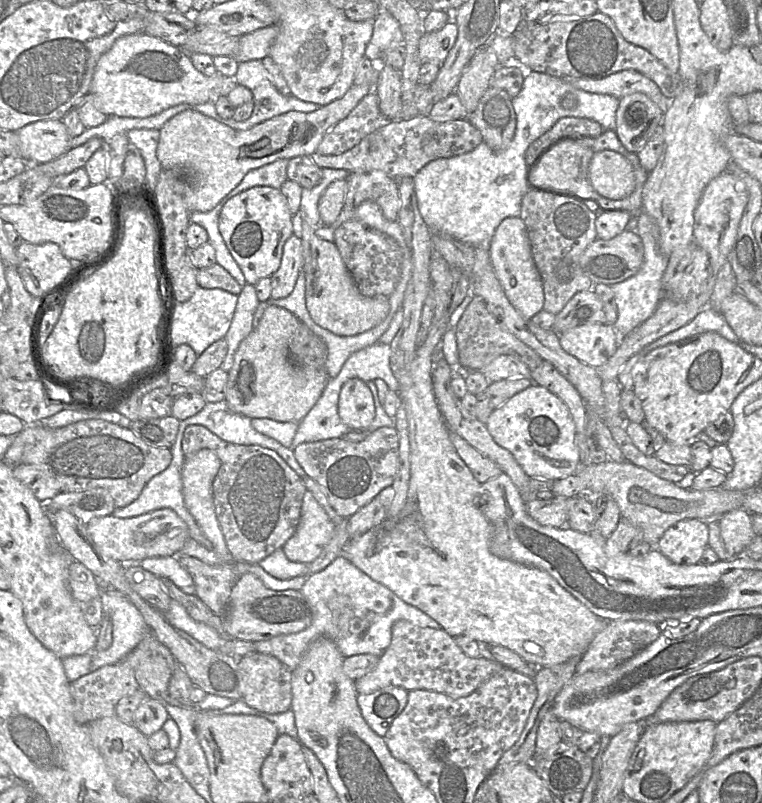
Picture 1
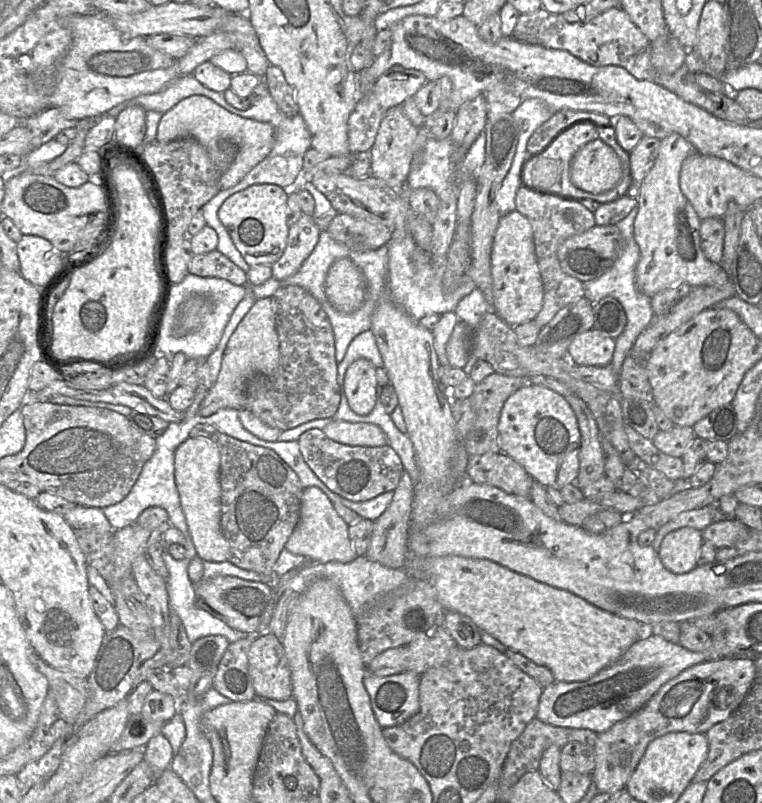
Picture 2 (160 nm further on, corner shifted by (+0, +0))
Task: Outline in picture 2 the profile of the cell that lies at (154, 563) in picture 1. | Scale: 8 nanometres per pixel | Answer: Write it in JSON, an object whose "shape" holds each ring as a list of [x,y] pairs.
{"shape":[[[190,539],[186,540],[185,546],[183,547],[186,550],[186,554],[183,559],[174,559],[166,549],[162,554],[162,558],[168,570],[168,578],[166,579],[166,584],[169,595],[170,609],[174,611],[181,619],[189,641],[191,643],[194,643],[198,639],[205,636],[221,635],[224,636],[230,643],[232,643],[246,637],[248,633],[243,633],[229,627],[222,620],[213,616],[211,613],[207,612],[197,605],[195,584],[190,581],[188,576],[189,563],[194,557],[197,556],[197,552],[194,544],[191,542]]]}

